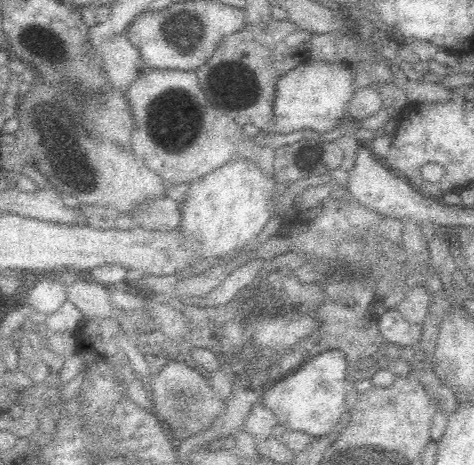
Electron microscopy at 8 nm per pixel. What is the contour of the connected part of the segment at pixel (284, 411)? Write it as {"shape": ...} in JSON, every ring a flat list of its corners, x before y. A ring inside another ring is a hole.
{"shape":[[328,350,314,356,310,363,301,365,286,379,267,389,260,403,273,411,275,424,290,431,304,431,308,435,322,437,334,431,340,417,346,411,346,389,348,389,348,364,340,350]]}

